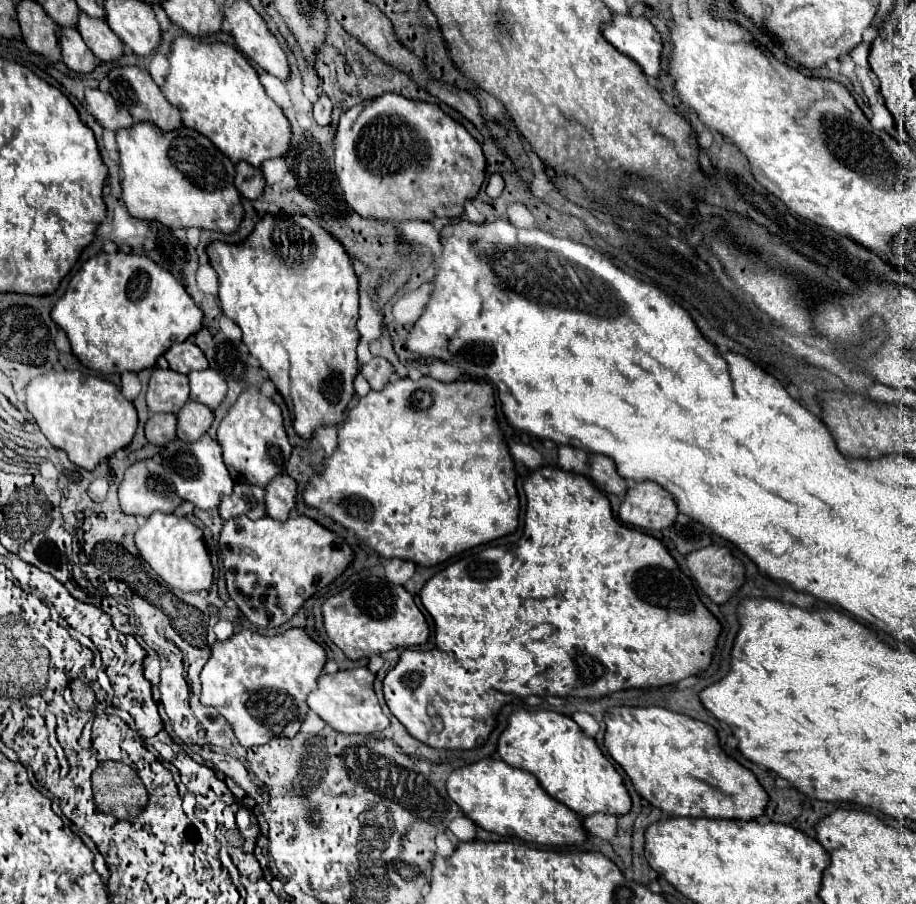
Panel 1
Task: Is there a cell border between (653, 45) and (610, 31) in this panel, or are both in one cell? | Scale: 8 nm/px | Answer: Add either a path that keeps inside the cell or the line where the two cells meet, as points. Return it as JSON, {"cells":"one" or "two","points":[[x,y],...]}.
{"cells":"one","points":[[623,48]]}

